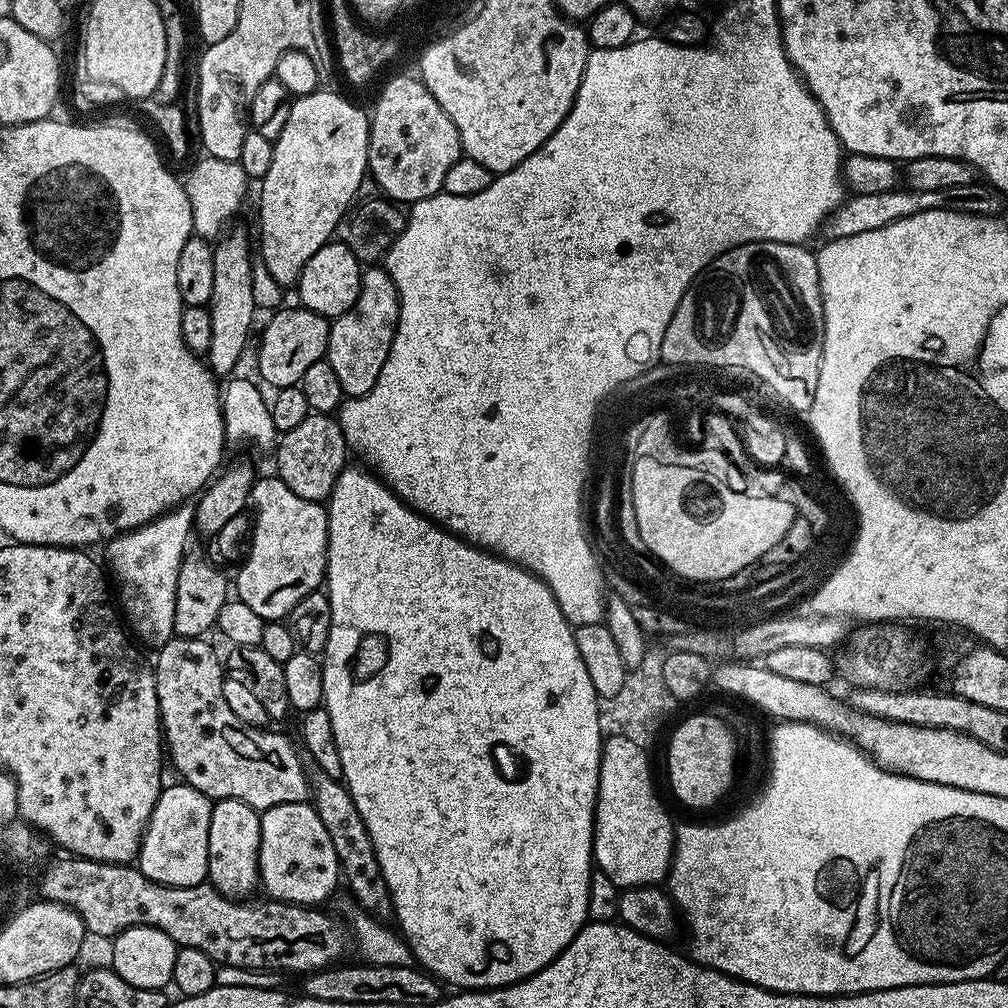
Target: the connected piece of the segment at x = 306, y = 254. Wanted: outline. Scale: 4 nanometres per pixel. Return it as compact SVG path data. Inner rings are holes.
M317 90L306 94L305 96L297 96L293 99L292 109L290 110L290 118L286 118L286 127L283 128L282 134L278 134L278 138L274 141L272 149L274 150L274 159L270 161L270 170L266 170L264 179L259 181L260 188L260 248L258 244L258 256L264 259L264 268L268 271L268 276L276 284L292 284L295 285L299 281L302 270L306 266L306 262L310 262L310 258L314 258L314 254L318 254L318 250L324 244L329 243L333 239L336 227L344 219L346 213L353 207L354 201L357 199L360 187L364 184L364 176L369 175L368 170L368 129L370 127L370 116L367 111L364 112L352 100L347 100L344 96L339 96L336 92L324 92L325 90Z

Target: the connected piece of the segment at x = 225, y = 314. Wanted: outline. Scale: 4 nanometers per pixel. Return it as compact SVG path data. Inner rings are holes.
M225 231L215 241L213 247L214 286L213 296L206 305L210 314L210 346L206 353L206 363L217 377L224 378L236 368L244 347L248 344L248 335L252 332L252 319L256 316L256 288L252 285L252 260L254 248L248 245L248 236L244 232Z

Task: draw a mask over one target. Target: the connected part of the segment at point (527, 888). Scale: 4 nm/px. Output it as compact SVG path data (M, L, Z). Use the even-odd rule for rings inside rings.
M345 467L336 480L336 485L332 488L332 495L326 501L328 509L326 591L330 602L332 625L330 626L330 638L326 642L322 653L324 670L322 707L330 714L330 722L334 725L334 742L338 742L338 758L342 758L343 783L353 798L358 814L362 814L362 822L366 822L366 830L373 840L374 854L376 855L378 866L381 867L382 878L385 879L389 896L392 899L392 911L397 924L395 924L395 927L398 929L404 943L408 945L411 959L423 971L435 976L437 980L445 985L453 984L453 989L456 990L504 988L507 984L516 984L520 980L527 980L535 972L546 967L577 936L588 920L590 878L594 871L592 829L596 826L596 795L598 794L598 782L600 781L600 754L602 751L602 735L600 736L601 701L594 690L594 682L590 682L590 674L586 674L586 665L578 654L576 633L573 625L569 624L562 614L554 594L546 586L544 580L529 572L527 568L523 568L520 564L513 564L512 561L504 559L503 556L497 556L485 549L477 548L469 544L467 540L461 540L459 536L455 536L447 528L442 528L440 525L435 524L427 516L421 516L409 504L404 503L379 476L373 474L367 467L364 468ZM495 744L505 744L506 747L520 752L521 758L528 763L528 773L521 780L503 780L500 777L500 772L496 769L495 762L492 761L492 747Z

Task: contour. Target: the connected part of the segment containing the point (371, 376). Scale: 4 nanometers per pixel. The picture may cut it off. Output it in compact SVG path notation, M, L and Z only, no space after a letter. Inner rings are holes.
M368 266L360 277L360 293L352 311L335 317L328 329L326 358L342 382L345 397L364 396L378 382L382 366L394 342L396 323L400 317L400 295L390 274L380 266Z

